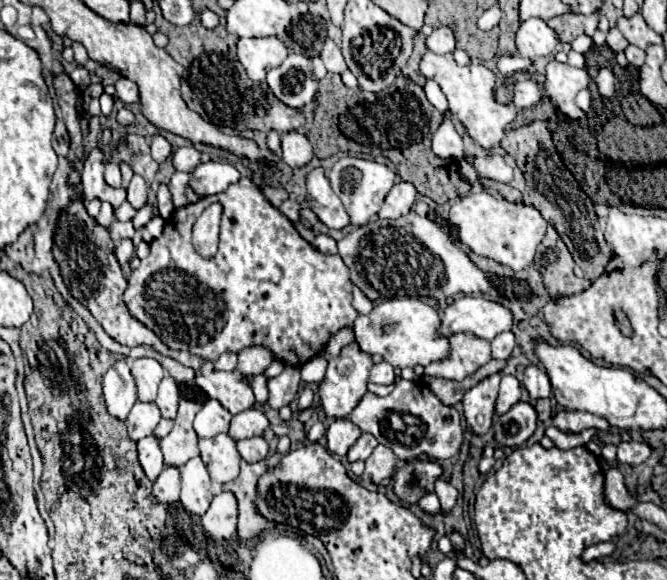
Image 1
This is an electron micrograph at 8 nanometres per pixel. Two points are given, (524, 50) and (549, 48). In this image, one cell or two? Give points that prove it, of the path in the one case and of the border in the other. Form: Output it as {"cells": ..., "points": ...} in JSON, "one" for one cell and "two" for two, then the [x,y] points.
{"cells":"one","points":[[536,49]]}

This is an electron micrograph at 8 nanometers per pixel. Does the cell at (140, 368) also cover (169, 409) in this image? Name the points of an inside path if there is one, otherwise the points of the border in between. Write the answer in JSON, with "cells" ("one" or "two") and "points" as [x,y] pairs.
{"cells":"two","points":[[155,401],[159,389],[159,384],[161,383],[161,380],[163,380],[164,376]]}

